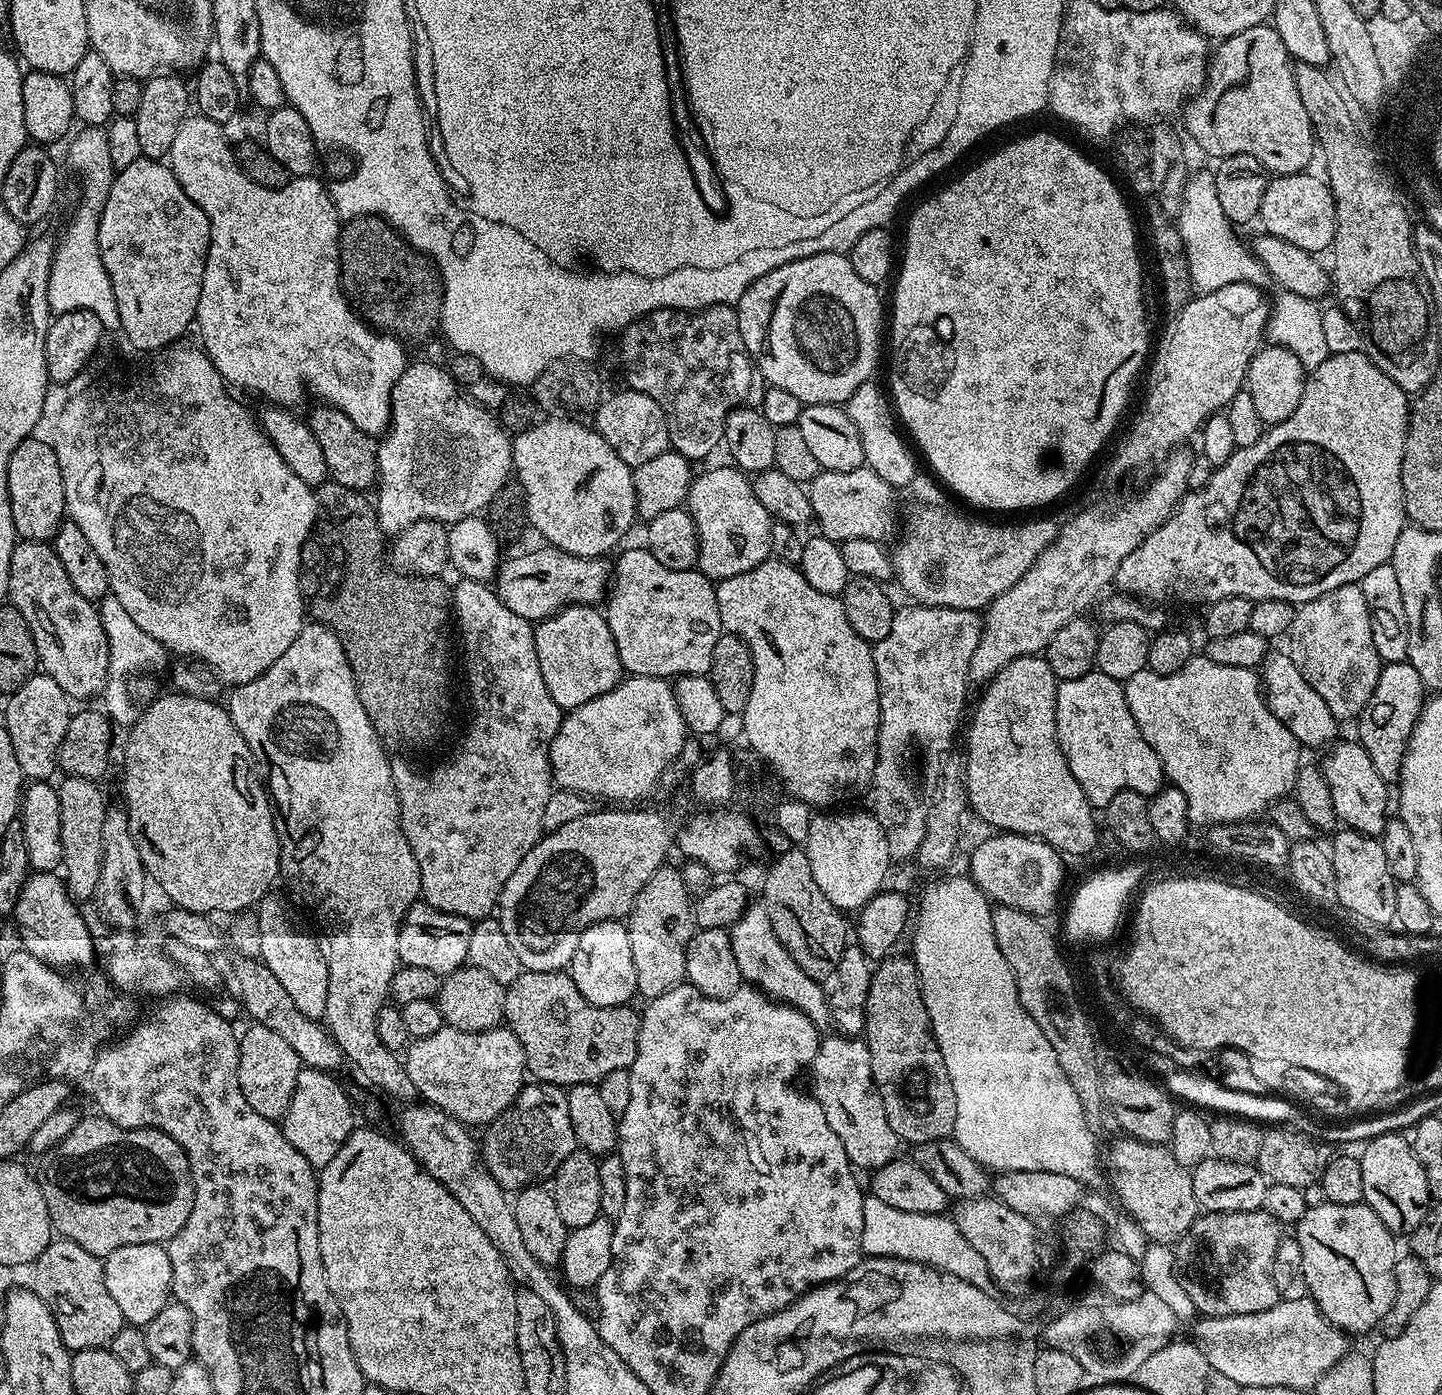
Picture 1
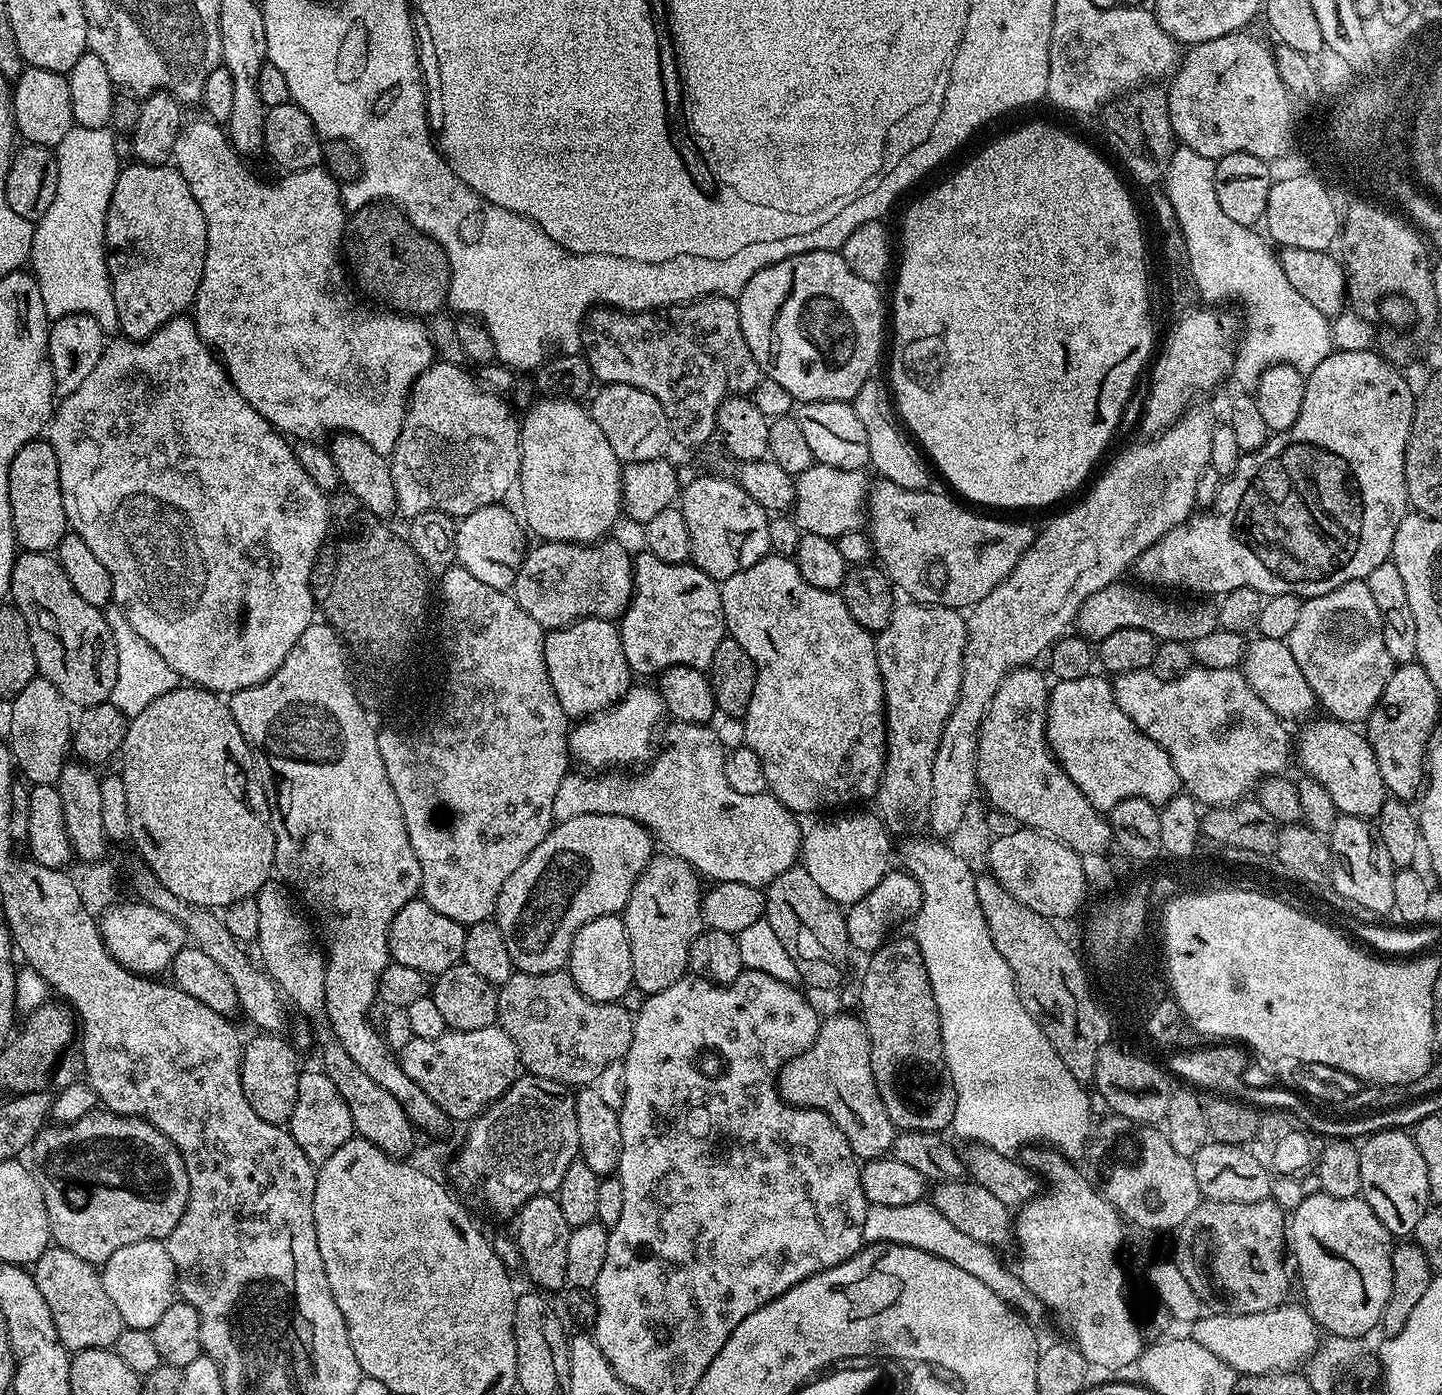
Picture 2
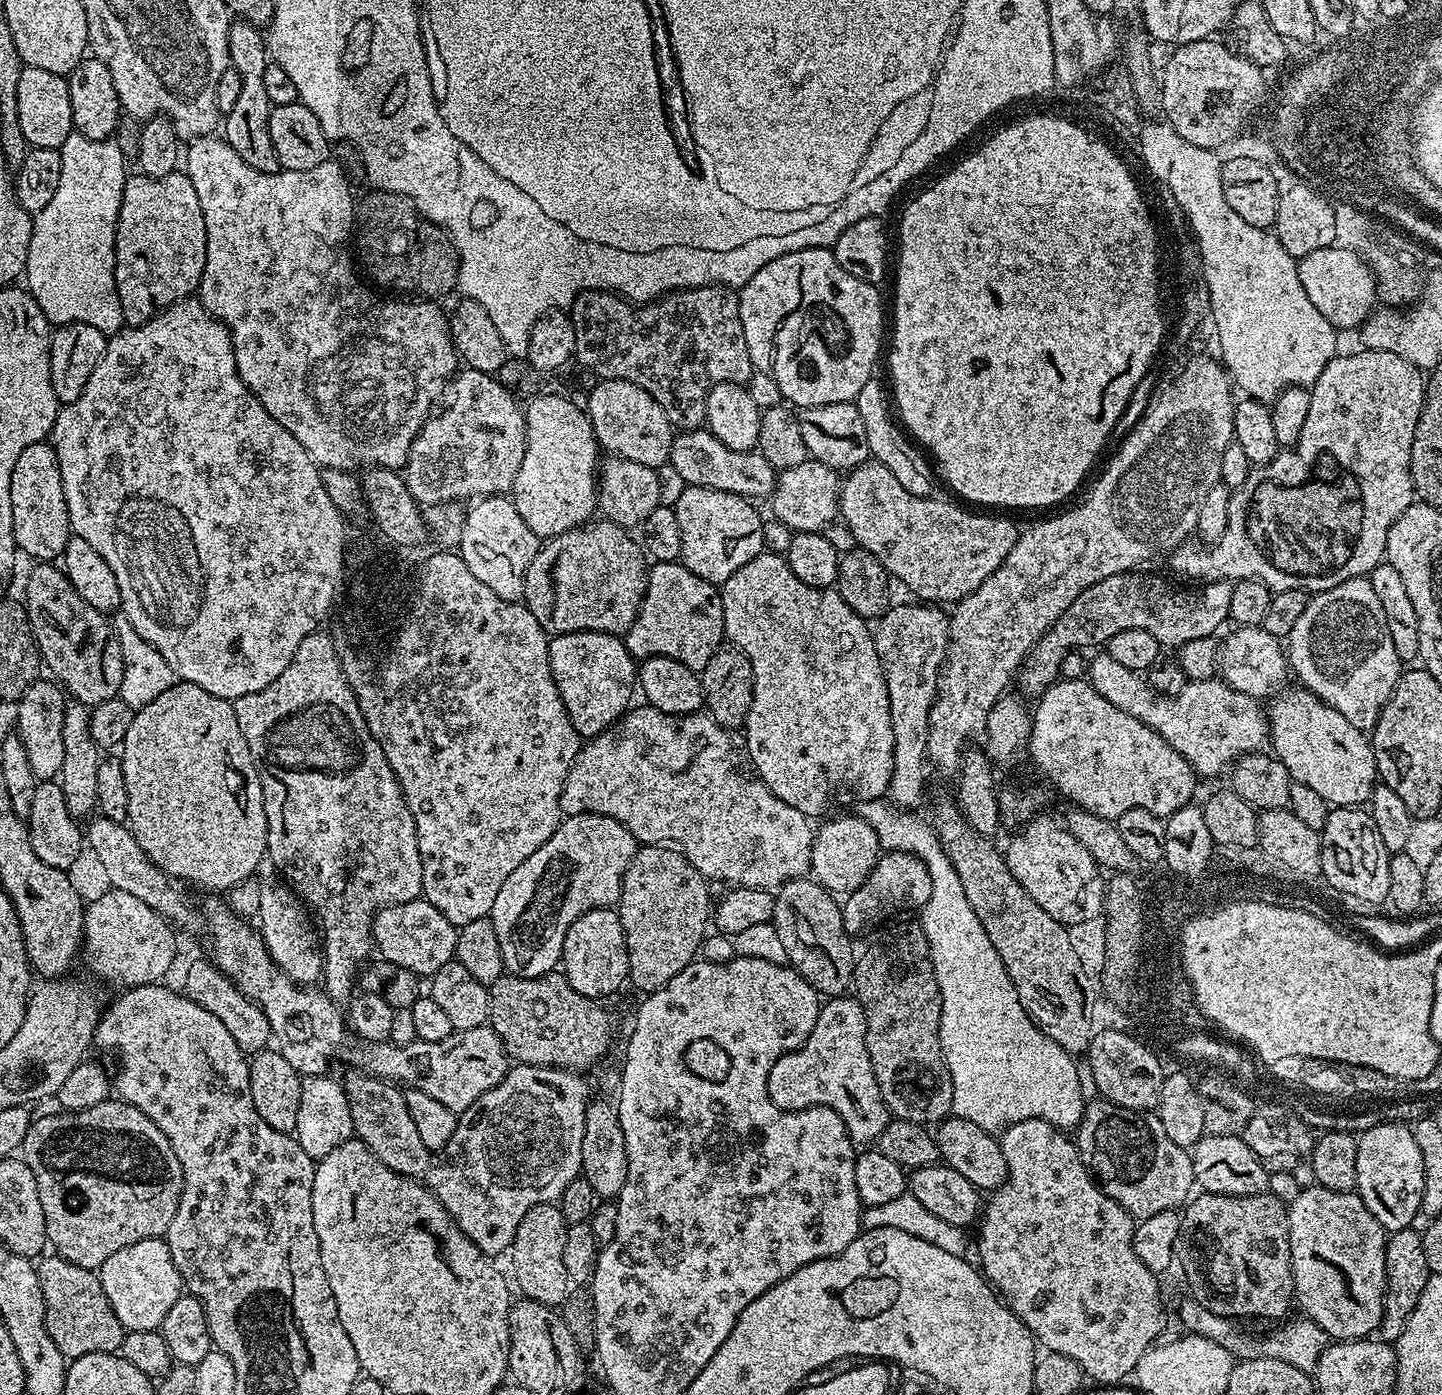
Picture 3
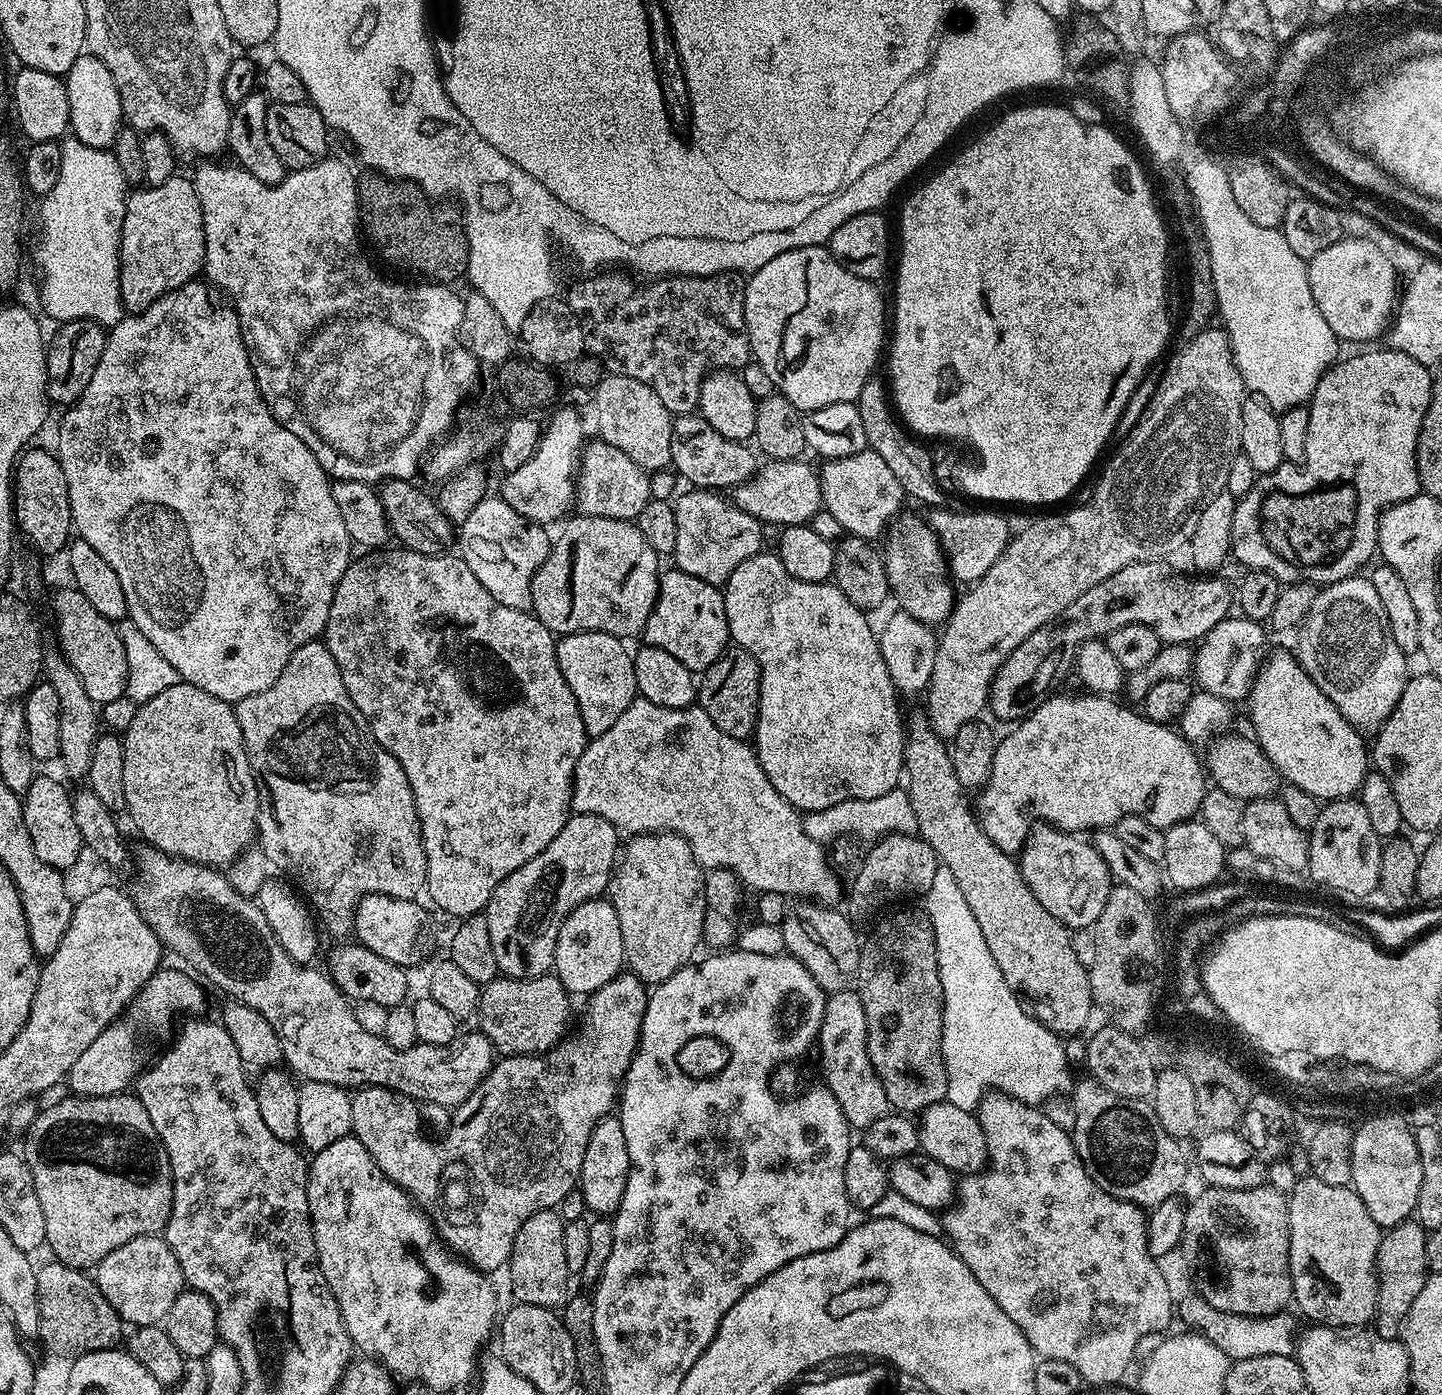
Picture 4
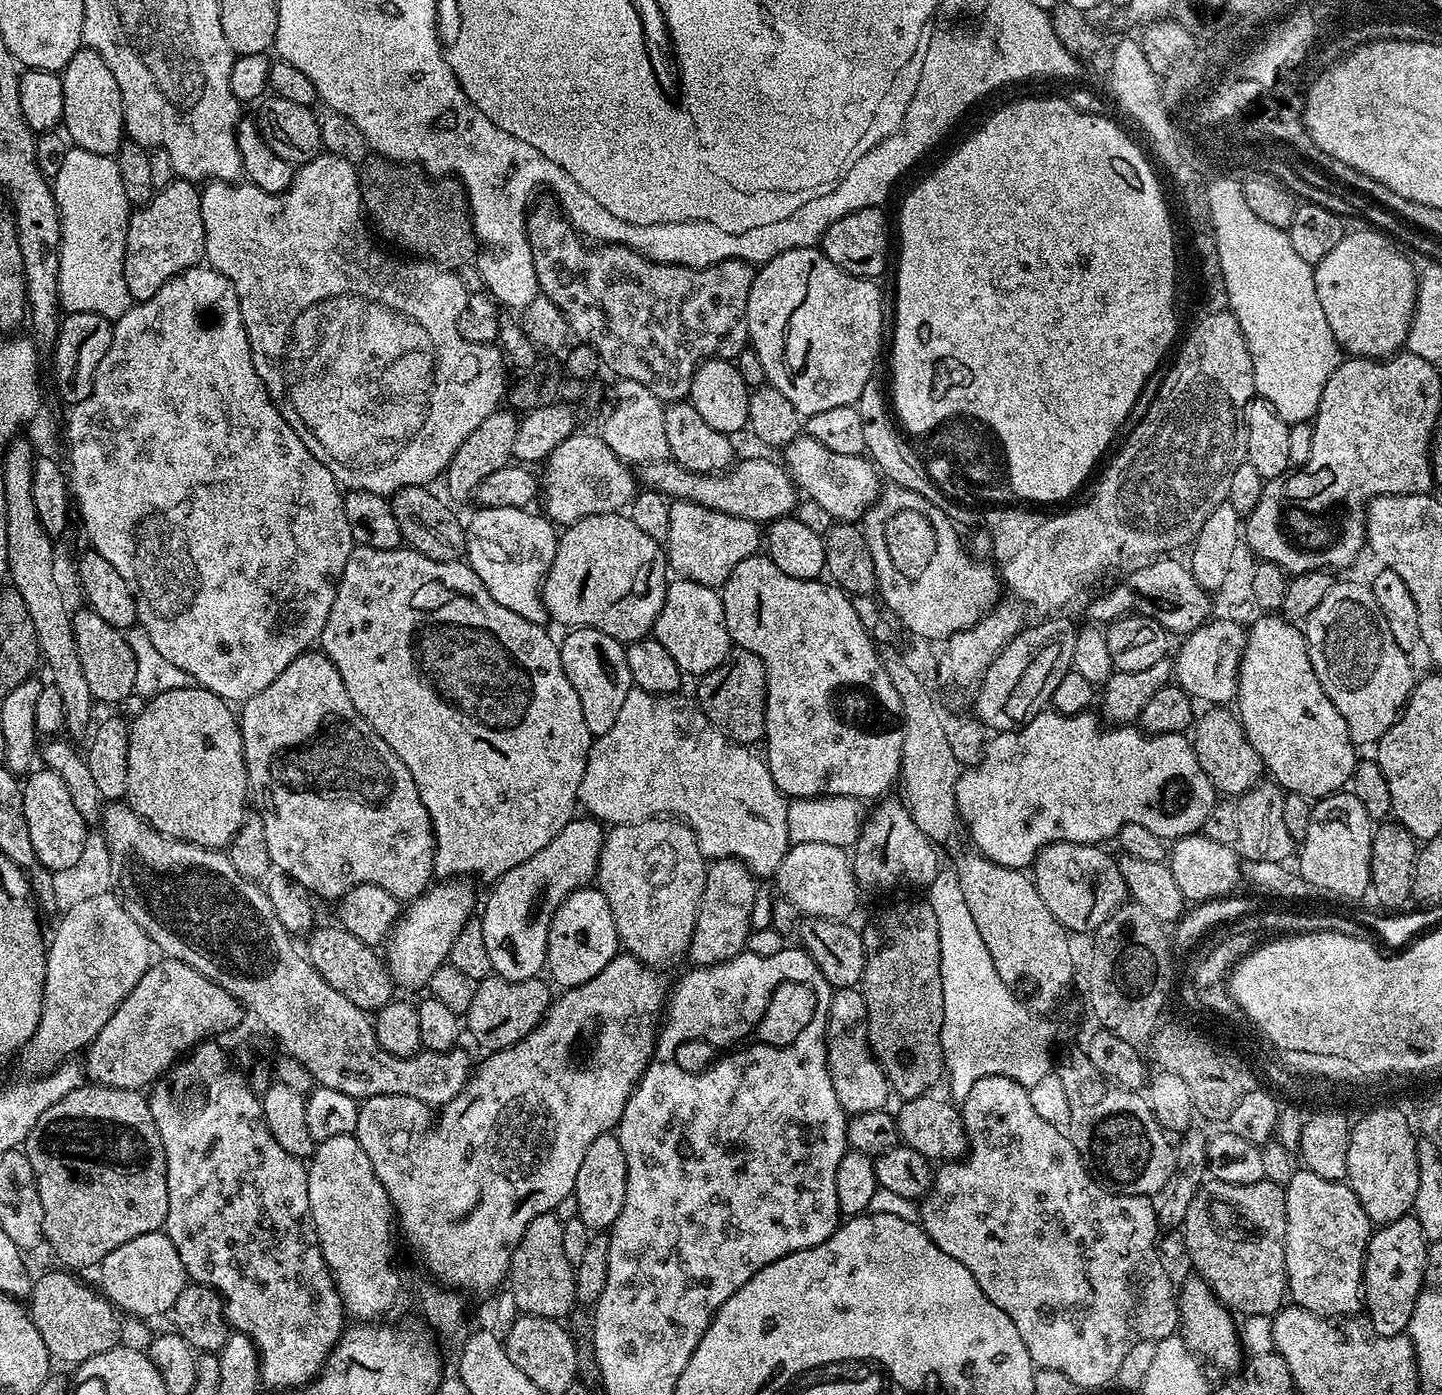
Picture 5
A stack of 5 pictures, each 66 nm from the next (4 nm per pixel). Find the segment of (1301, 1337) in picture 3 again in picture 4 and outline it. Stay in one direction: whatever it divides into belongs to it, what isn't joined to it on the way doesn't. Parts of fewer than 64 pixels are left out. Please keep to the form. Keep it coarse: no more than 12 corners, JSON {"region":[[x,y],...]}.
{"region":[[1199,1293],[1176,1314],[1233,1361],[1289,1356],[1297,1317],[1232,1315]]}

